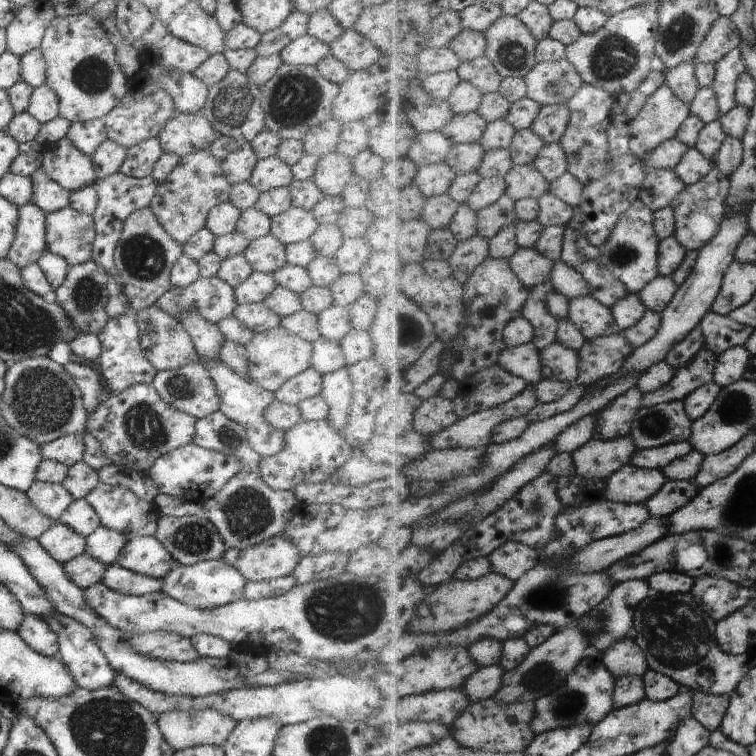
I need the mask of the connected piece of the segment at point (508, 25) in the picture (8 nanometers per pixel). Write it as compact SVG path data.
M500 16L487 31L487 39L487 56L505 79L526 79L539 64L539 42L519 16Z

